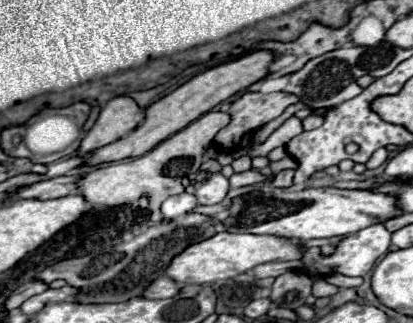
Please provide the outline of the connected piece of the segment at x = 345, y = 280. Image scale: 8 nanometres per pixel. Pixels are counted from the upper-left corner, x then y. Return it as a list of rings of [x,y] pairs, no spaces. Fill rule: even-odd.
[[[329,275],[325,279],[335,287],[359,287],[363,283],[361,277],[347,277],[347,275]]]

